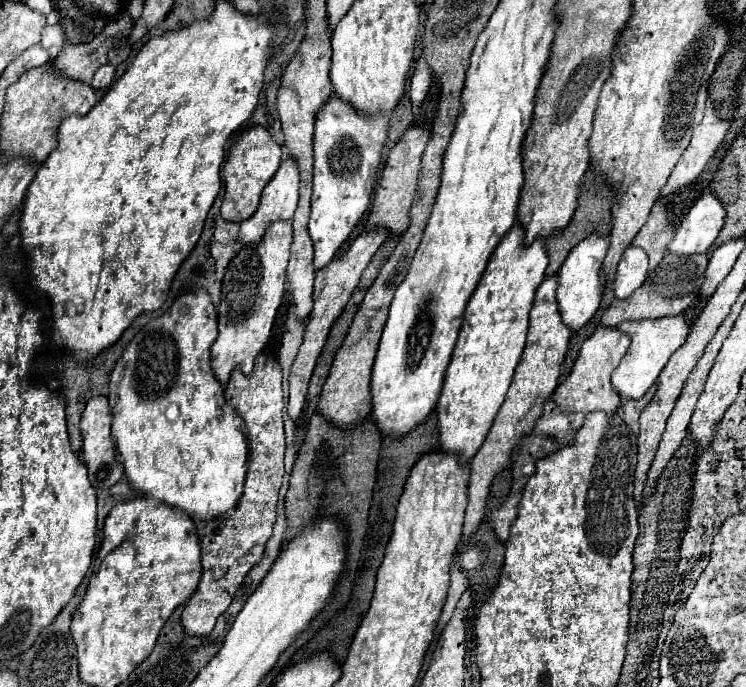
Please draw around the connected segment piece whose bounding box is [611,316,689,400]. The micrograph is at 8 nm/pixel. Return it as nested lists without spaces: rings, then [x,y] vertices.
[[[665,316],[657,320],[635,320],[635,322],[621,322],[619,332],[629,334],[631,346],[619,366],[611,374],[611,384],[621,396],[621,400],[639,400],[645,396],[645,392],[655,384],[659,378],[659,372],[667,364],[669,356],[685,342],[689,334],[689,326],[685,324],[683,316]]]

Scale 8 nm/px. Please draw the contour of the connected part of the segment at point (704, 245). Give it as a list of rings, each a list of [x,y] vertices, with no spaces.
[[[707,194],[699,198],[683,218],[681,226],[677,228],[677,234],[669,242],[667,252],[677,256],[705,254],[709,246],[715,242],[723,226],[723,218],[725,210],[715,196]]]

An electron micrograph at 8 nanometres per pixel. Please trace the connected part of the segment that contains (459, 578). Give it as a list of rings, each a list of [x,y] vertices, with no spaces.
[[[457,564],[451,566],[451,584],[449,584],[449,594],[447,594],[447,602],[443,606],[443,614],[439,618],[439,624],[437,624],[437,632],[435,636],[441,634],[441,630],[445,628],[445,624],[449,622],[451,614],[453,614],[453,608],[457,604],[457,600],[461,598],[461,594],[467,590],[467,578],[465,578],[465,572],[461,572],[461,568]]]

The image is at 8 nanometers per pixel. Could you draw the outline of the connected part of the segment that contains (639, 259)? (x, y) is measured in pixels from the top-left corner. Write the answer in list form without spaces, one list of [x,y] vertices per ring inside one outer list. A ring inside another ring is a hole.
[[[629,246],[621,256],[621,262],[613,280],[615,296],[621,300],[629,298],[637,288],[641,288],[645,278],[647,278],[647,254],[643,248]]]

